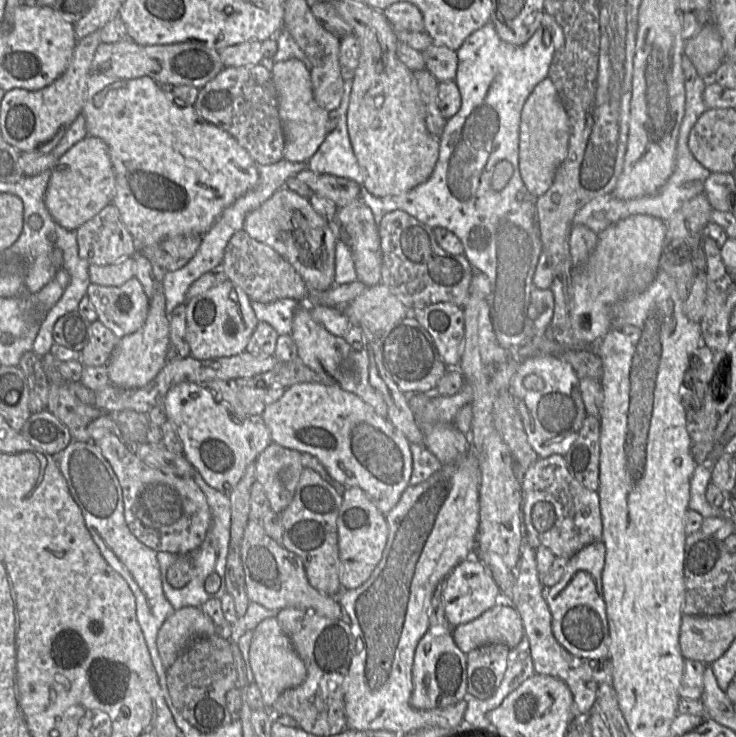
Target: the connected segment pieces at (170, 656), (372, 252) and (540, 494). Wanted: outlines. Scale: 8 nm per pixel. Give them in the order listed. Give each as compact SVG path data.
M187 606L175 610L157 635L157 648L165 670L175 662L191 640L213 634L216 634L213 620L201 608Z
M361 198L337 210L338 220L349 238L357 279L373 287L381 283L382 252L378 222Z
M564 456L539 458L522 477L524 539L533 548L547 547L556 557L571 558L585 546L602 541L600 498L568 471Z

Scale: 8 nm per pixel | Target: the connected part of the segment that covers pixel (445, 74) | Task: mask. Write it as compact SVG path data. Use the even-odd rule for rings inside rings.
M431 44L422 51L427 69L439 82L453 81L456 78L457 52L446 46Z

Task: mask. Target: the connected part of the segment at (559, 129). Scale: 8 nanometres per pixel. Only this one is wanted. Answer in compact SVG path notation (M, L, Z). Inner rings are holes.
M547 77L539 82L525 101L520 118L519 129L519 169L521 178L528 190L538 198L545 194L552 185L555 172L567 156L569 142L568 118L560 101L558 92L552 80Z

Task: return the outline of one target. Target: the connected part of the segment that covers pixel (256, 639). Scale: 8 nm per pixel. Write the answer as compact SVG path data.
M276 617L260 622L253 630L249 661L255 683L261 691L267 709L272 709L277 698L287 689L299 686L307 676L307 669L294 649L289 636L283 631Z

